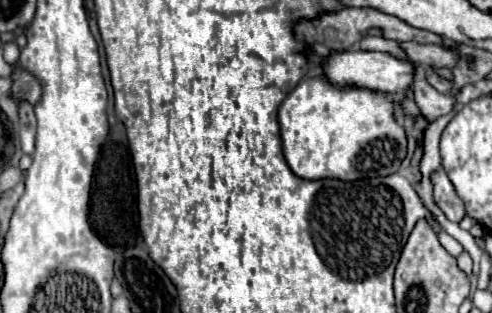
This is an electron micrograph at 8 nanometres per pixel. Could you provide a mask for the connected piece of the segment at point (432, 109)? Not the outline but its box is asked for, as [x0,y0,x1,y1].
[413,61,457,119]

